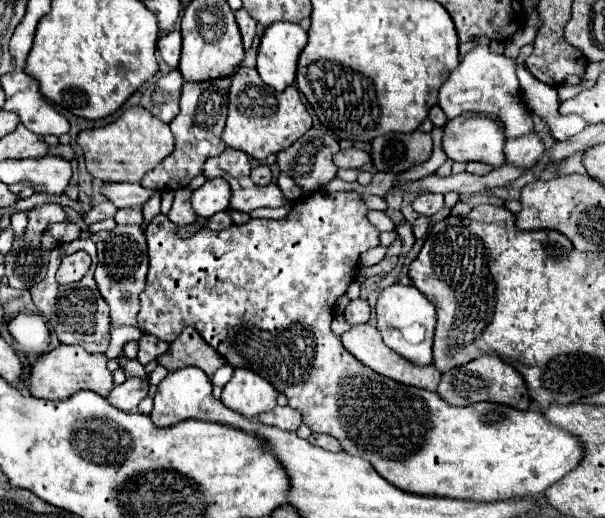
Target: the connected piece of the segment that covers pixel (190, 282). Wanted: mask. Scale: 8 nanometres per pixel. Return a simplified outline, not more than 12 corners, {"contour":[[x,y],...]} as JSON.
{"contour":[[355,192],[147,226],[137,326],[185,326],[387,482],[539,496],[541,410],[379,376],[331,332],[379,246]]}

